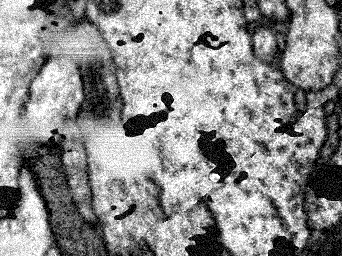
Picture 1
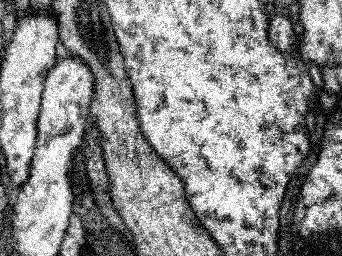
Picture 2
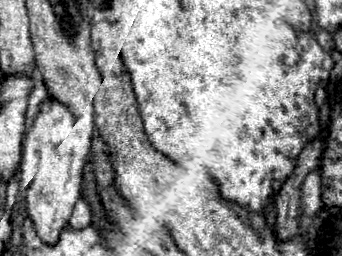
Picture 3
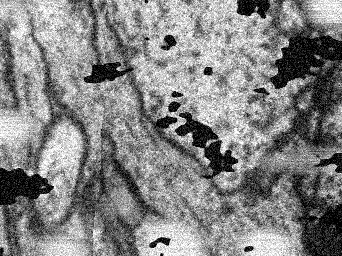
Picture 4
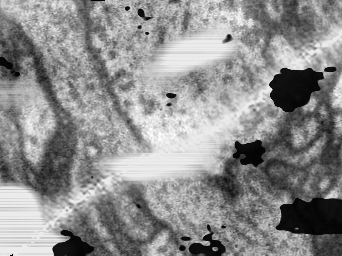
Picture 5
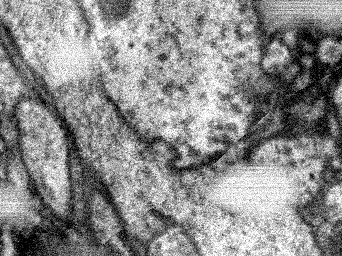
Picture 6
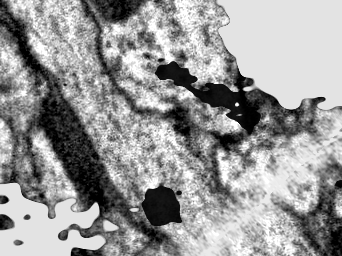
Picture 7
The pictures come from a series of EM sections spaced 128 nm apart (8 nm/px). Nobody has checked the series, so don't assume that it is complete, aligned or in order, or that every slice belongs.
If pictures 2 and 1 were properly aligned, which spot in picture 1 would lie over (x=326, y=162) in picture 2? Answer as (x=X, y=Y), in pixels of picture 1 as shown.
(x=341, y=149)

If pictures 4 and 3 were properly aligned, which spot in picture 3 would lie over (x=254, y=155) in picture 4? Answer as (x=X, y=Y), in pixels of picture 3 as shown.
(x=264, y=151)

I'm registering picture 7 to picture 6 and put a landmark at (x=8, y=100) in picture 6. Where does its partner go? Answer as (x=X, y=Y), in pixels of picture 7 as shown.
(x=13, y=95)

